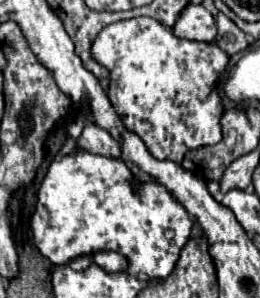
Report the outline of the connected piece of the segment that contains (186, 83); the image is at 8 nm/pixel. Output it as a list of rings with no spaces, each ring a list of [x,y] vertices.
[[[140,16],[106,26],[92,46],[92,56],[110,70],[108,98],[124,128],[138,134],[156,160],[172,160],[182,164],[186,152],[200,146],[218,144],[222,140],[220,116],[224,114],[224,106],[218,94],[218,80],[224,74],[230,56],[218,48],[218,44],[182,40],[158,20]]]

